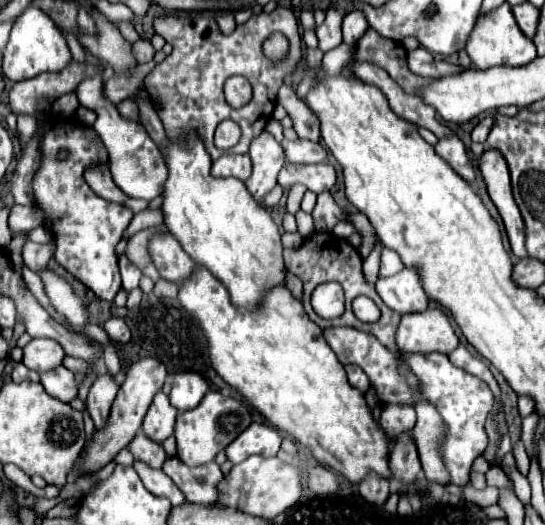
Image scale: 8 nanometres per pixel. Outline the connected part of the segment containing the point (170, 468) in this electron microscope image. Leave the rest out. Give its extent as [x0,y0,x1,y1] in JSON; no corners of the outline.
[163,457,223,505]

